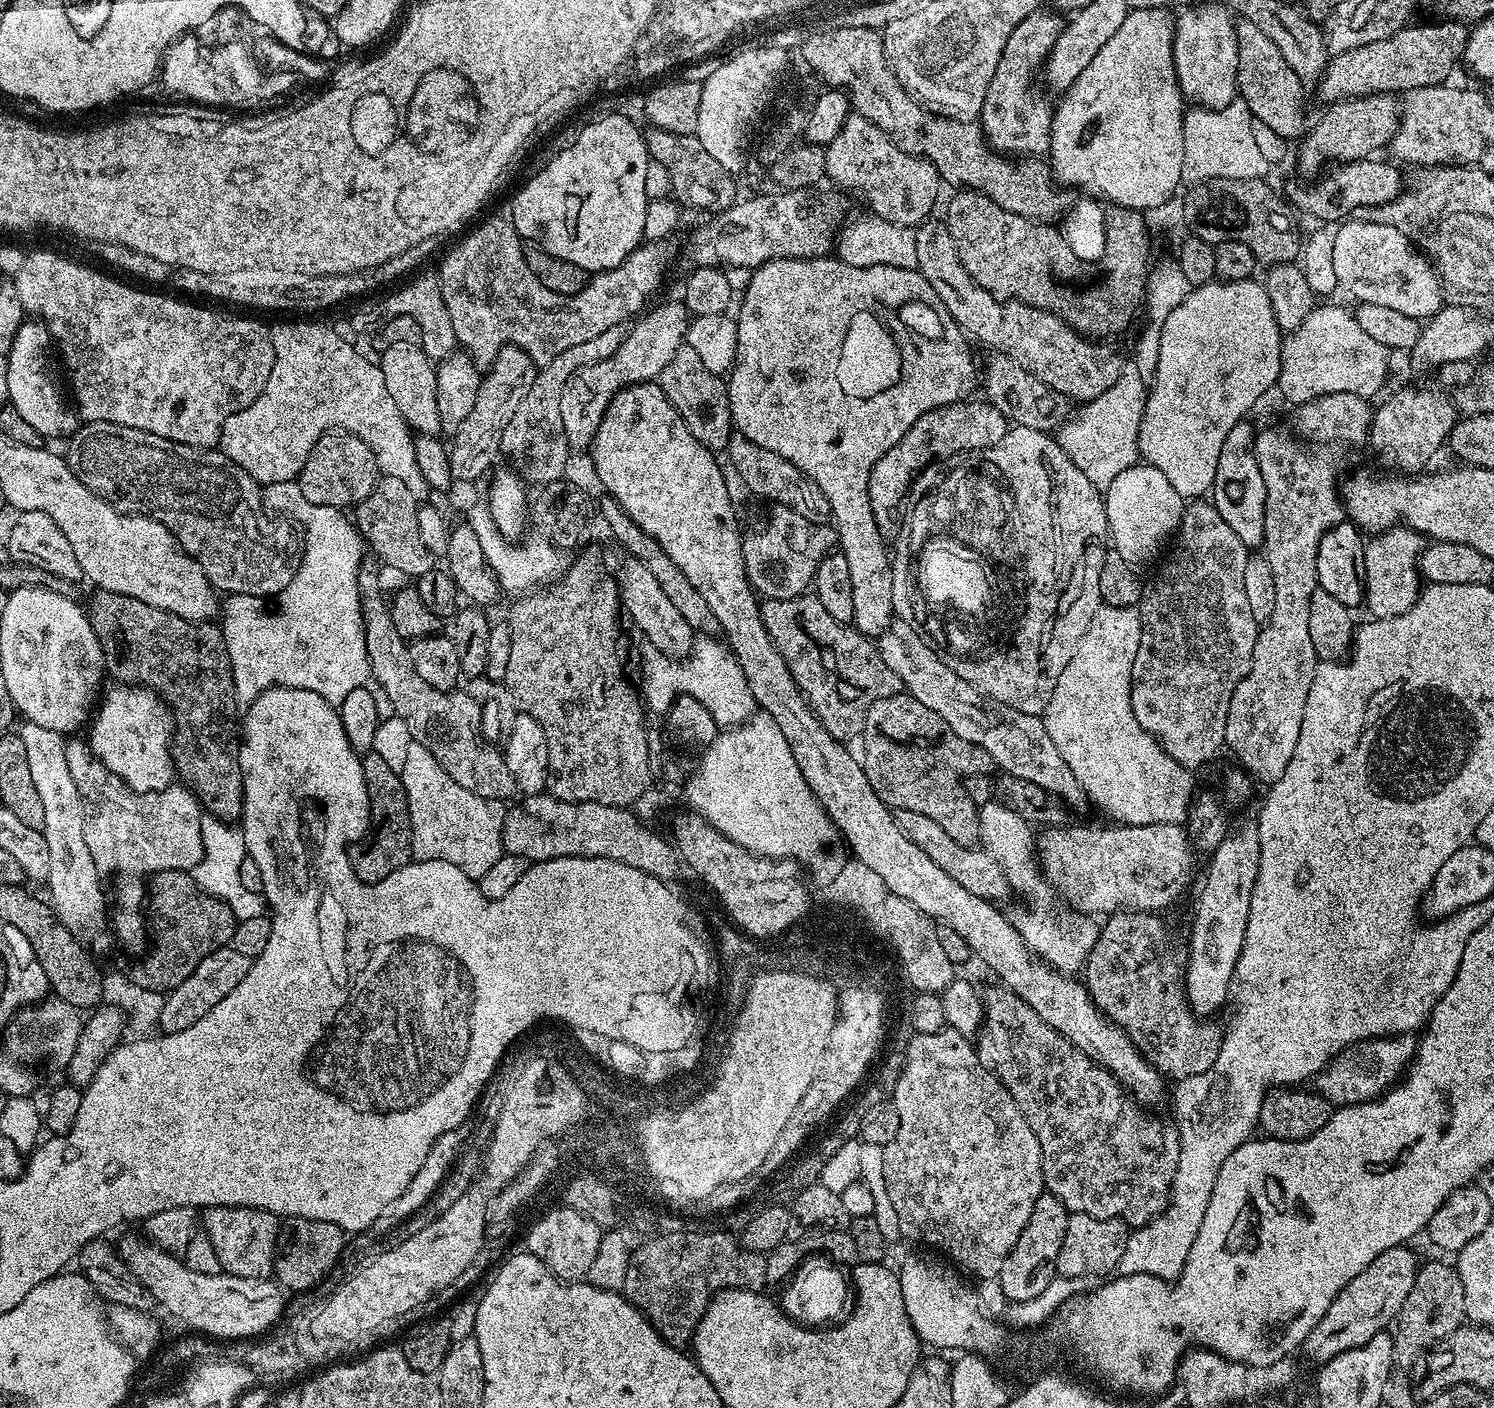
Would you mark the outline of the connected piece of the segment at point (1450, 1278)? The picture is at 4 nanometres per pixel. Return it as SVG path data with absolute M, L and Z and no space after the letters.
M1440 1260L1421 1263L1414 1287L1410 1294L1406 1294L1406 1302L1402 1302L1402 1310L1394 1321L1396 1332L1393 1331L1391 1337L1394 1342L1395 1367L1408 1368L1420 1355L1423 1357L1443 1345L1448 1336L1465 1323L1467 1315L1466 1294L1462 1288L1462 1278L1456 1273L1455 1267L1451 1263L1443 1264Z

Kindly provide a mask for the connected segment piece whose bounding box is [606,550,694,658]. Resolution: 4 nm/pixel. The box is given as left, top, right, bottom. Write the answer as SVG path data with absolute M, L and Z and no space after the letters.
M615 550L607 558L607 564L612 568L616 587L620 589L620 602L625 613L632 615L636 628L649 640L648 644L653 649L660 651L668 657L684 658L692 651L694 633L690 622L682 618L682 613L674 607L674 602L666 598L666 590L658 586L658 578L650 574L643 560Z

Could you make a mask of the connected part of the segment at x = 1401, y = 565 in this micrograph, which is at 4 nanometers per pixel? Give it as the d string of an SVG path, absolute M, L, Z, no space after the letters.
M1397 526L1373 535L1365 543L1366 554L1366 594L1364 604L1368 616L1377 620L1389 620L1406 614L1414 606L1422 591L1422 577L1418 567L1418 557L1426 547L1425 537L1413 528Z

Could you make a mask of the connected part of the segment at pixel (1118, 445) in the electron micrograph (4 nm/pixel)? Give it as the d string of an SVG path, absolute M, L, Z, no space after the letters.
M1135 362L1125 363L1118 382L1106 394L1081 403L1074 414L1060 425L1058 439L1062 450L1086 477L1099 481L1099 487L1141 459L1140 429L1144 426L1144 408L1148 404L1149 381L1138 374Z

